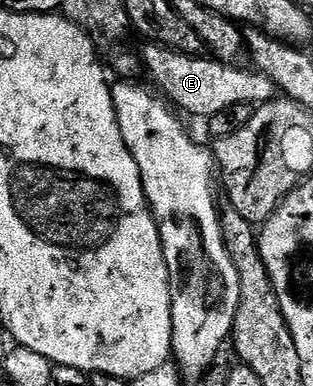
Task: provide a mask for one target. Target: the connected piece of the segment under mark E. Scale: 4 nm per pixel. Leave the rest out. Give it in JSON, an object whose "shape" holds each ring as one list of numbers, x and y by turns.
{"shape":[[158,43,144,46,141,52,142,68,155,80,154,88,184,114,192,113,195,117,206,119,217,115,217,111,225,111,225,107,233,107,233,103,258,107,276,100,275,84,263,73,250,68,238,69,238,64,212,59,207,55,192,55,179,47]]}

